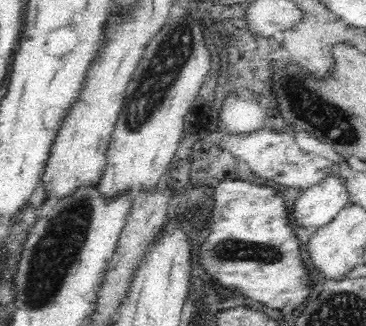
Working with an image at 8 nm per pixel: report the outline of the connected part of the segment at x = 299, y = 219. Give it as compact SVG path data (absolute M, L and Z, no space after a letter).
M339 173L325 174L320 182L307 187L295 200L295 222L299 227L321 227L329 223L349 201L347 180Z

